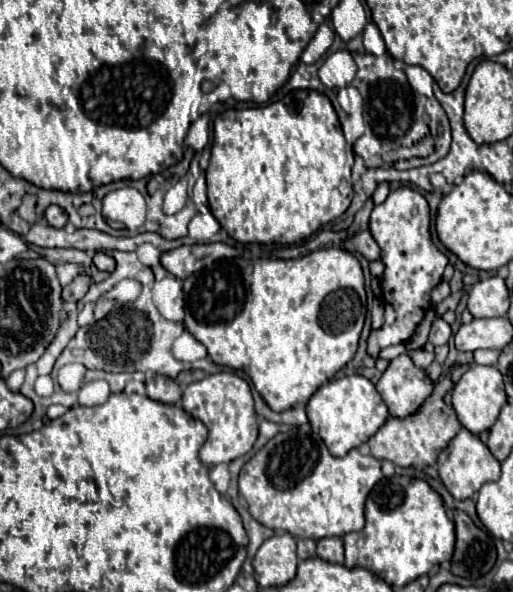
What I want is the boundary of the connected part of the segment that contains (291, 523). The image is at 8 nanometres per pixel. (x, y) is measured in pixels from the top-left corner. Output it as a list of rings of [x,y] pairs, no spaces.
[[[292,427],[286,433],[274,435],[240,471],[240,495],[252,509],[252,517],[272,527],[274,531],[288,531],[300,539],[324,539],[324,537],[344,537],[350,531],[362,531],[364,527],[364,501],[372,487],[384,477],[381,461],[372,455],[362,455],[352,449],[346,457],[334,457],[328,453],[324,441],[314,433],[304,433],[300,427]]]

